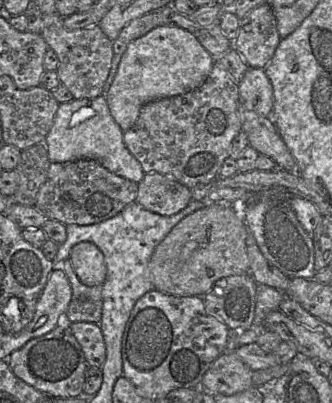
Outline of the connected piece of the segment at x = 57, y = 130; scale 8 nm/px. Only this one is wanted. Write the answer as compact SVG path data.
M105 97L73 99L59 104L44 145L50 162L66 163L80 159L93 159L115 175L138 184L145 173L141 164L125 146L123 133L113 119Z

